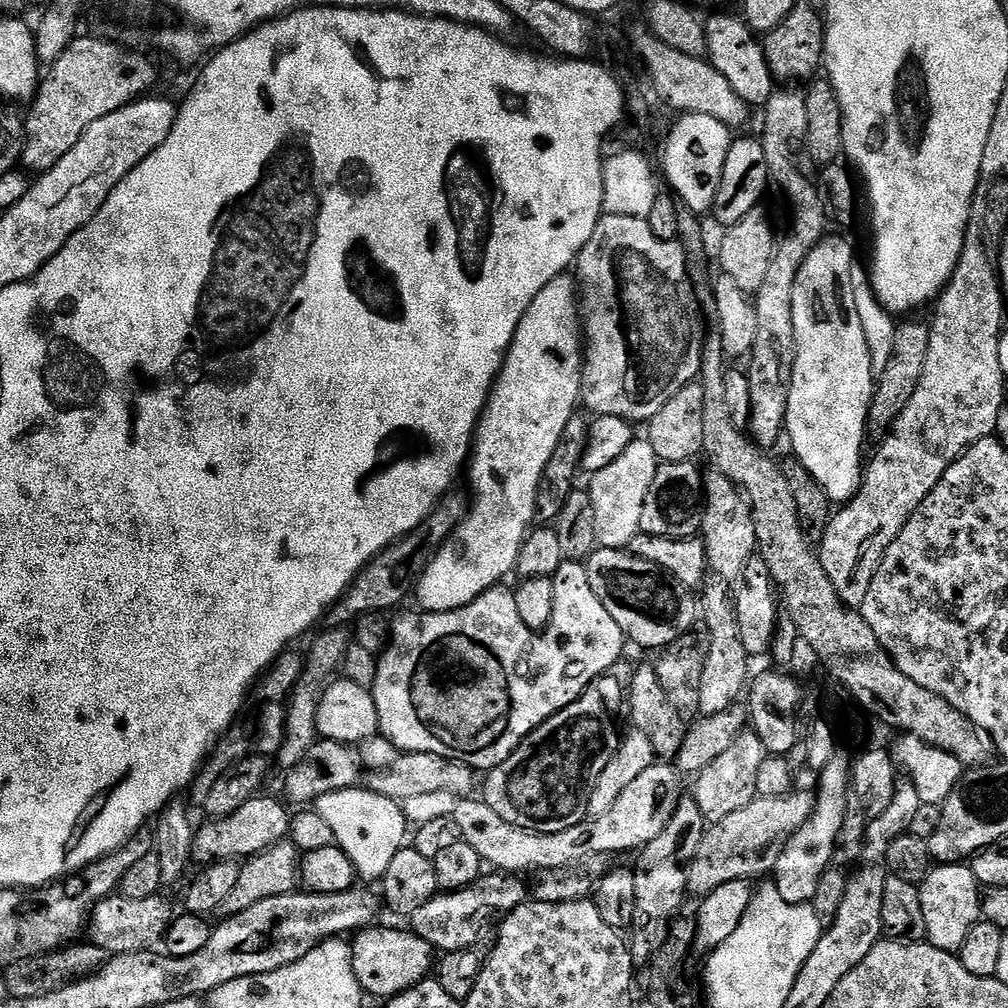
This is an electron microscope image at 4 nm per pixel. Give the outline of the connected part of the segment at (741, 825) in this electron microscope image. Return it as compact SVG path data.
M792 790L787 796L762 797L757 795L750 806L734 810L722 822L711 825L705 831L688 868L688 890L694 897L709 896L718 886L735 880L748 880L752 876L764 876L775 869L778 858L793 834L812 817L816 797L811 791Z

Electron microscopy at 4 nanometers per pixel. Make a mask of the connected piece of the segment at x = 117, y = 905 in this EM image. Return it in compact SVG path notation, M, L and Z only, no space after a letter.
M119 894L107 896L92 911L86 929L87 939L109 957L155 949L163 941L164 932L174 919L174 911L163 895L150 898L126 898Z

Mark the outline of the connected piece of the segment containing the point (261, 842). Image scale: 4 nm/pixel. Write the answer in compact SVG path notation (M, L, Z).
M257 794L252 800L230 816L222 819L209 819L195 829L192 837L192 859L200 866L220 864L224 860L243 862L252 856L270 850L278 842L282 842L288 835L290 812L287 812L272 796Z

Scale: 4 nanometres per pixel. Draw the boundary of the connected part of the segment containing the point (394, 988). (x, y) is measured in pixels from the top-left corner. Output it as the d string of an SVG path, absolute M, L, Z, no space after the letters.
M369 926L351 937L352 969L367 995L369 992L372 996L391 998L429 979L434 968L434 949L411 930L380 927Z

